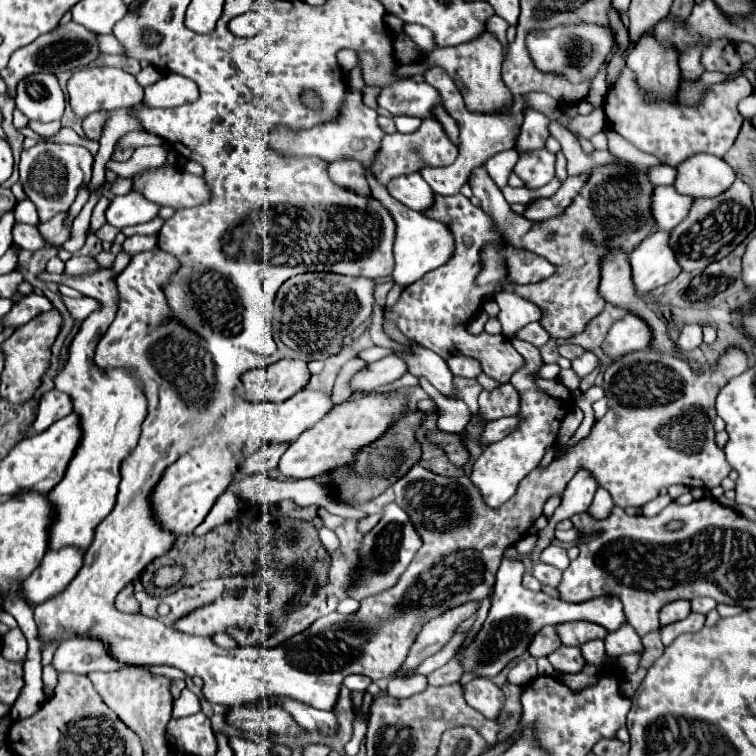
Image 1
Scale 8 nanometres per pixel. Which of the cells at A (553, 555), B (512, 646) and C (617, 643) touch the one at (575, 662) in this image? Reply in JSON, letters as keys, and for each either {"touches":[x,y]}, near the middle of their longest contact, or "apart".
{"A":"apart","B":"apart","C":"apart"}

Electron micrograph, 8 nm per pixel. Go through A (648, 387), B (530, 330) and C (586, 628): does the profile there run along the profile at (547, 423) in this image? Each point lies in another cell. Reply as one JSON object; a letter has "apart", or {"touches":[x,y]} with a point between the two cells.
{"A":{"touches":[507,500]},"B":{"touches":[527,343]},"C":"apart"}

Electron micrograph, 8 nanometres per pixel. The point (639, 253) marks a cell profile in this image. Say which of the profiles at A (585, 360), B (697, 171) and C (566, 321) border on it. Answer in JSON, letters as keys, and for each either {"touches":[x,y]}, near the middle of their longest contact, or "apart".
{"A":"apart","B":"apart","C":{"touches":[641,240]}}

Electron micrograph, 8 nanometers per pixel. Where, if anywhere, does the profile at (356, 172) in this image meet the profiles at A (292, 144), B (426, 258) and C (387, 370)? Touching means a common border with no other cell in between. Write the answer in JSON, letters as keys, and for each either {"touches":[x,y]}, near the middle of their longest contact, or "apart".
{"A":{"touches":[347,160]},"B":{"touches":[363,176]},"C":"apart"}

